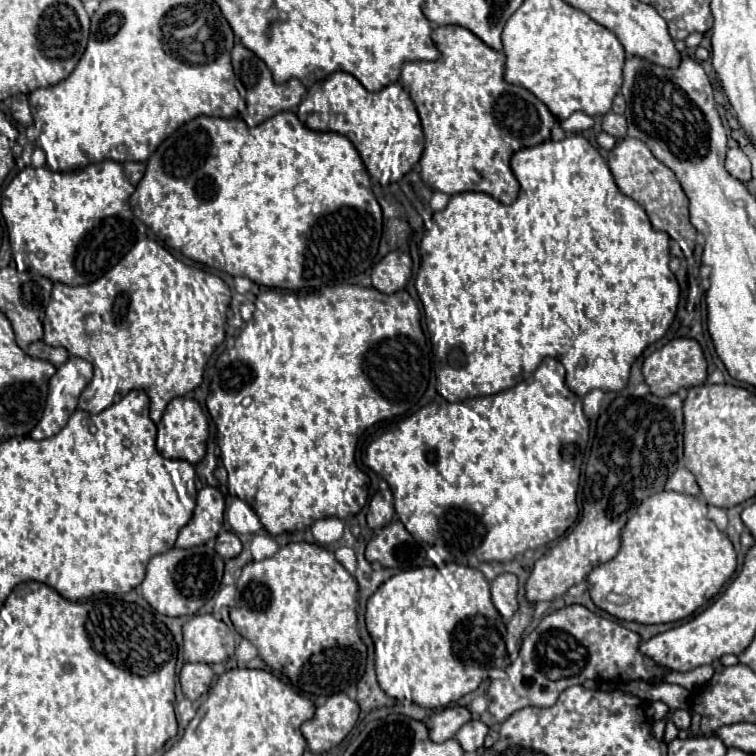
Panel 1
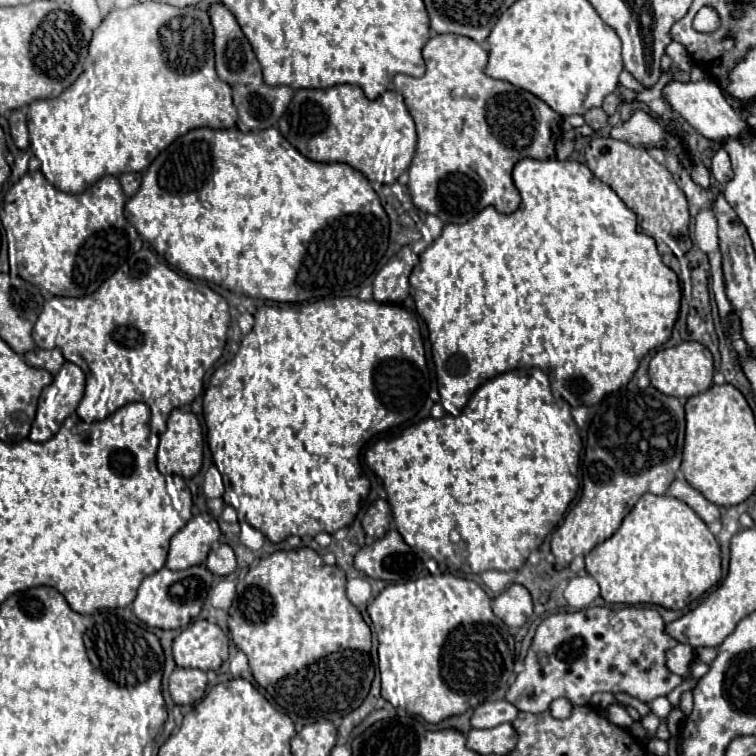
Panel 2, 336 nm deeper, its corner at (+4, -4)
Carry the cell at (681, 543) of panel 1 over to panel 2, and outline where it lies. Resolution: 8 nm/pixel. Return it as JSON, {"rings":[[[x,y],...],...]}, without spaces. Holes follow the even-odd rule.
{"rings":[[[643,494],[635,508],[625,516],[621,528],[585,556],[587,572],[601,586],[601,598],[609,604],[653,604],[669,610],[683,610],[693,600],[713,588],[723,574],[721,550],[707,524],[681,500],[663,494]]]}

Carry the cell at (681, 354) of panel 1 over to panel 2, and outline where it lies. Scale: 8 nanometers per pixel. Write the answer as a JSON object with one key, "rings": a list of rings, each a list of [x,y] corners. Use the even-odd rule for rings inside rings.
{"rings":[[[683,342],[679,346],[673,346],[673,348],[665,348],[665,350],[659,350],[651,362],[649,362],[649,378],[651,378],[651,384],[667,394],[667,396],[675,396],[675,398],[691,398],[691,396],[697,396],[701,392],[705,392],[709,386],[711,386],[711,378],[713,378],[713,356],[711,352],[699,344],[699,342]]]}

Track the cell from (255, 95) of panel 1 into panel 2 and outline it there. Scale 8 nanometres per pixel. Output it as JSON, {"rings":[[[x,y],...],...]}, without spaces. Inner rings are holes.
{"rings":[[[213,4],[211,10],[211,24],[215,30],[215,62],[217,62],[217,74],[223,82],[227,82],[233,88],[233,102],[239,112],[239,120],[249,126],[251,130],[263,130],[271,128],[277,124],[277,120],[283,116],[287,110],[291,98],[293,98],[293,88],[289,86],[267,86],[261,76],[261,66],[251,50],[249,40],[243,36],[235,16],[223,6],[223,4]]]}

